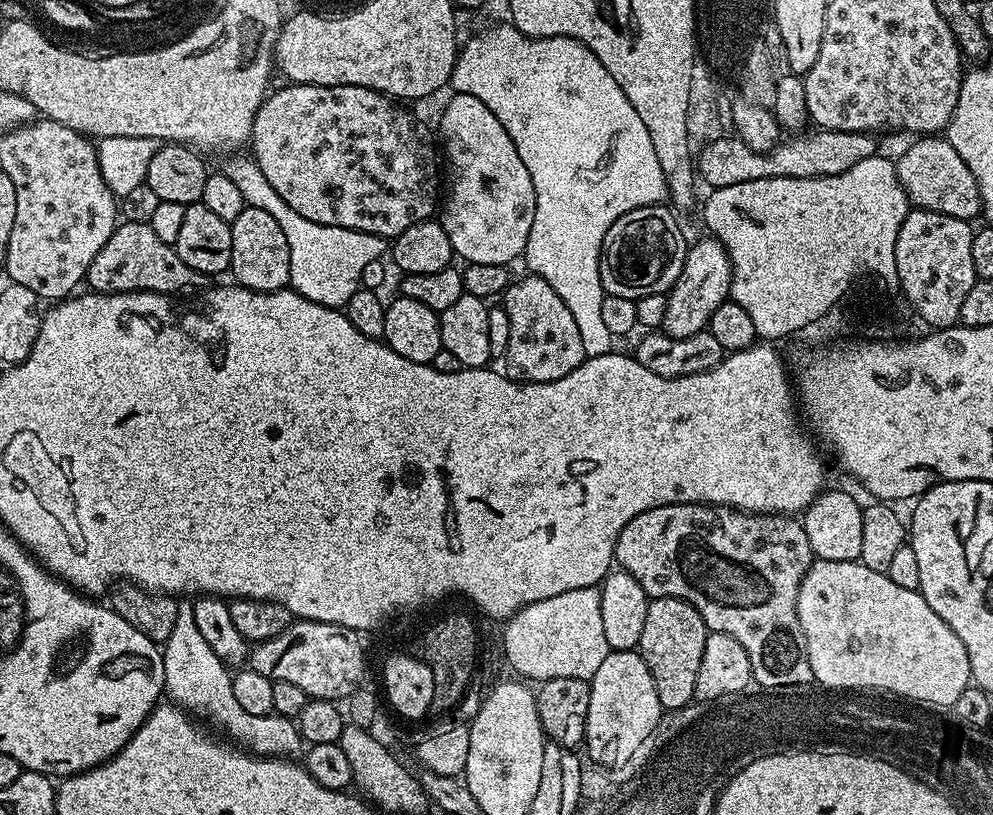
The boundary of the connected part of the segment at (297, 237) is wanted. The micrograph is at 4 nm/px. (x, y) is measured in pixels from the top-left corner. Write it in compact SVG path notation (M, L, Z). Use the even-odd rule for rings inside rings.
M244 154L233 155L236 157L226 165L228 177L237 184L247 207L266 210L266 214L271 214L274 222L282 226L282 234L286 234L286 243L290 245L288 282L292 291L302 294L302 298L310 298L310 302L318 302L318 306L343 309L362 287L362 281L369 271L367 268L383 252L385 255L385 237L355 232L342 226L322 226L318 222L310 222L310 218L302 218L302 214L286 206L278 190L266 182L266 174L262 174L255 159L248 154L240 155Z

